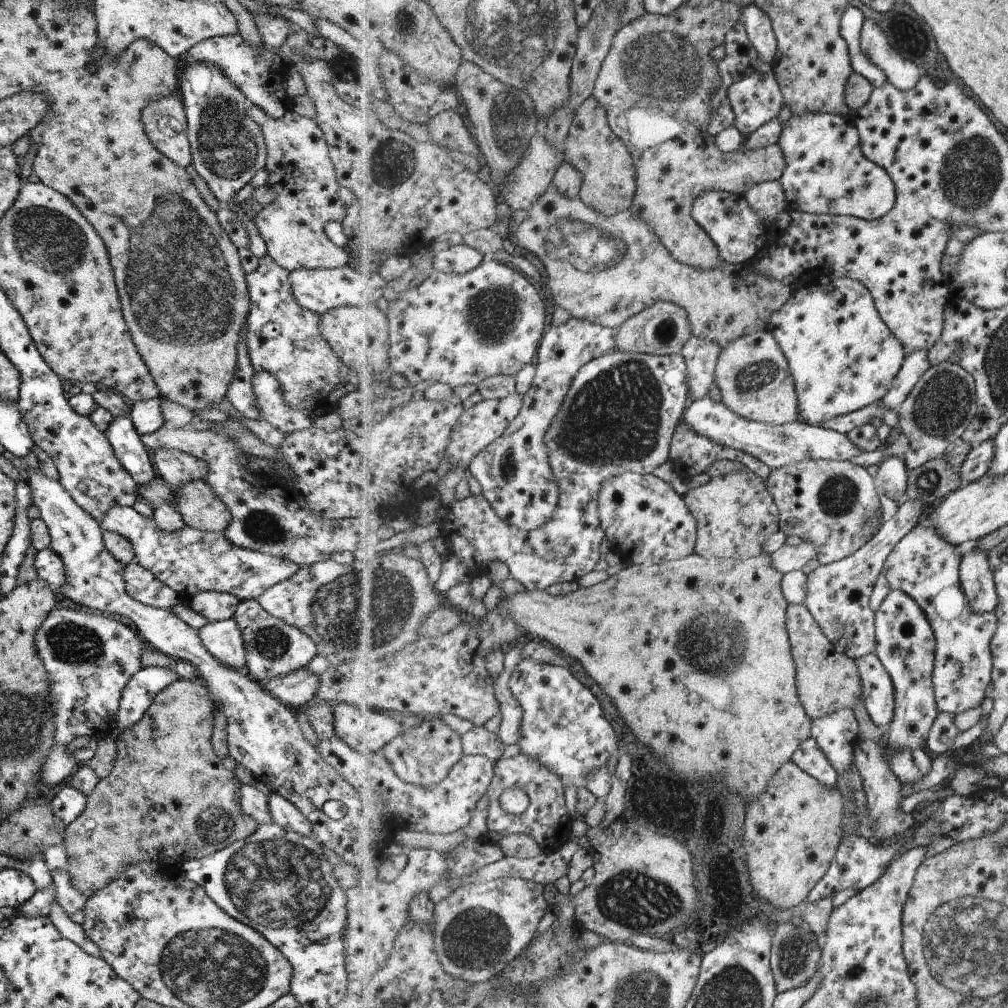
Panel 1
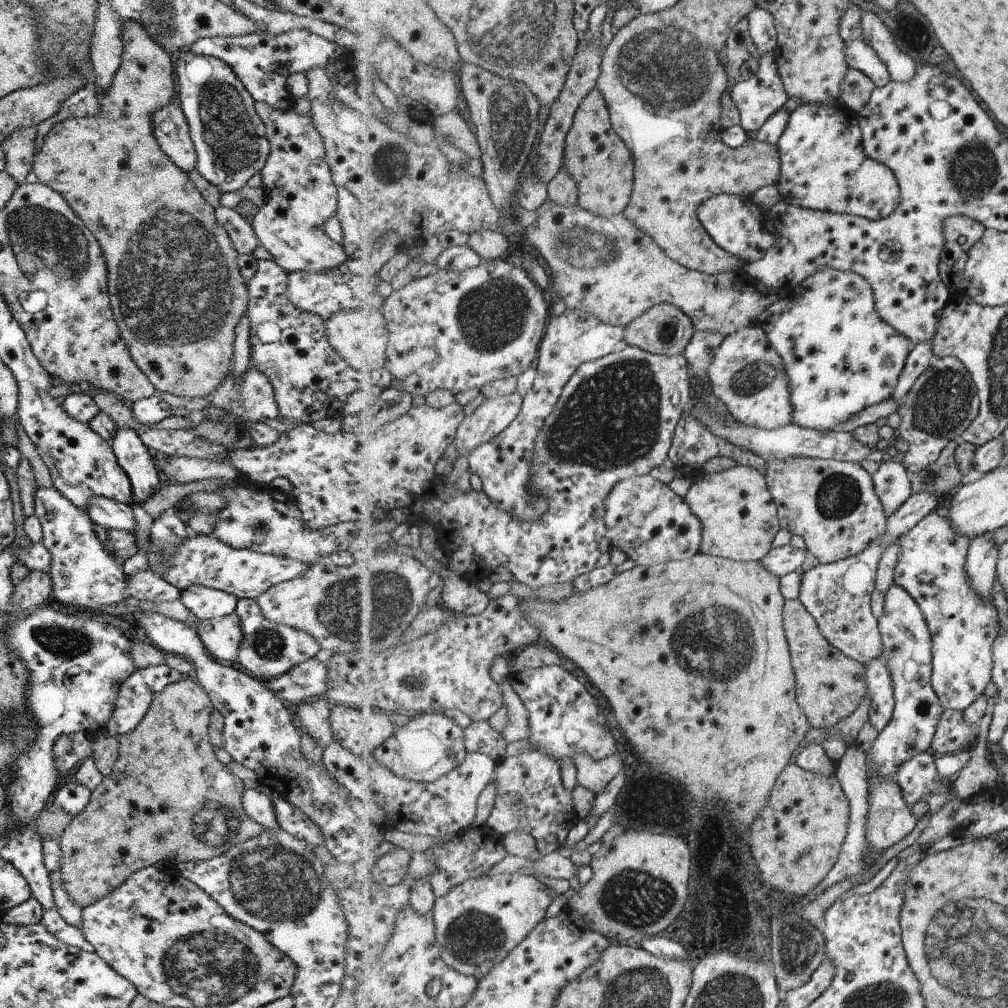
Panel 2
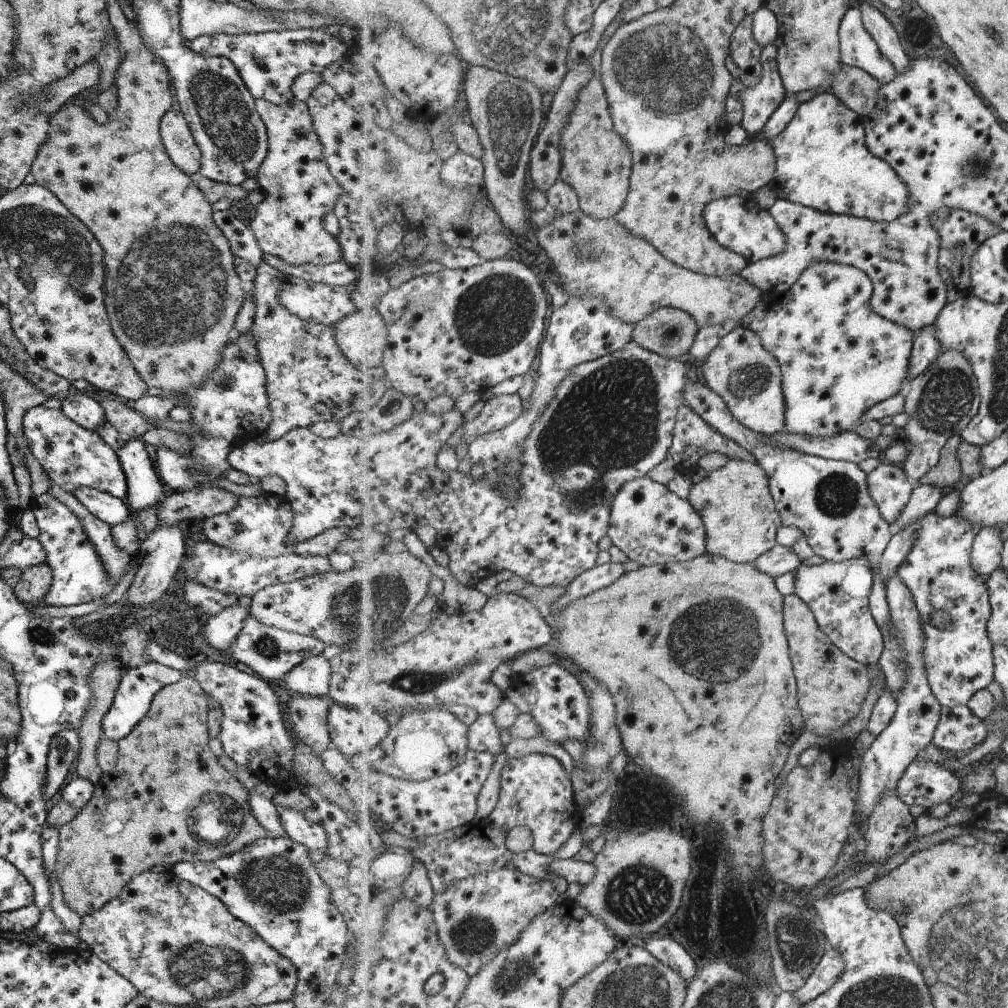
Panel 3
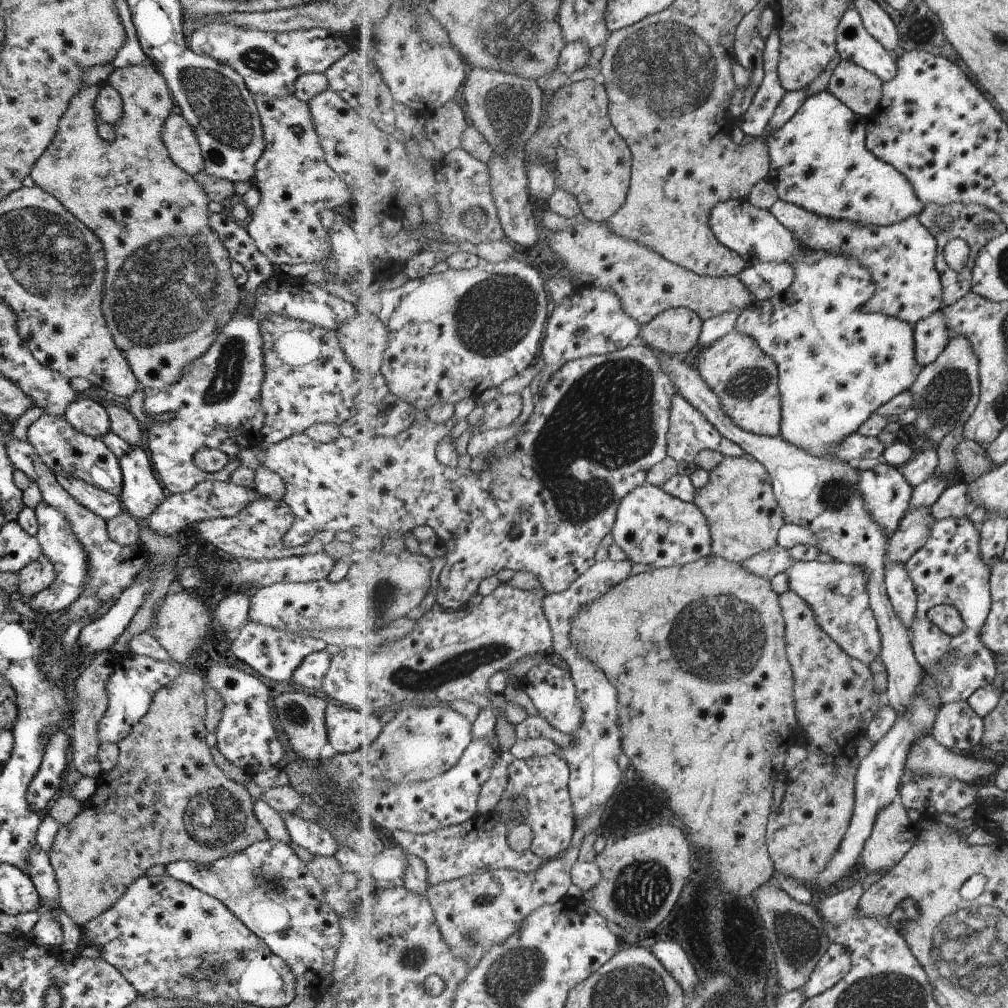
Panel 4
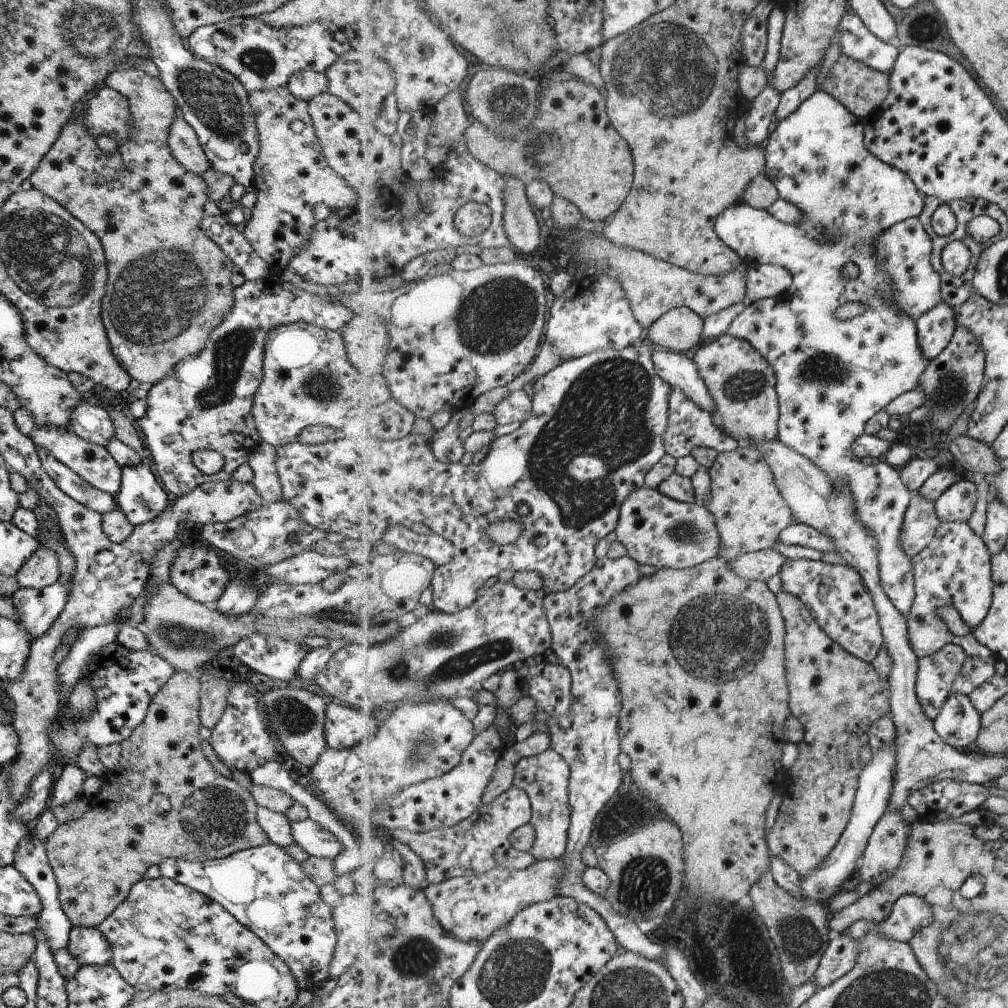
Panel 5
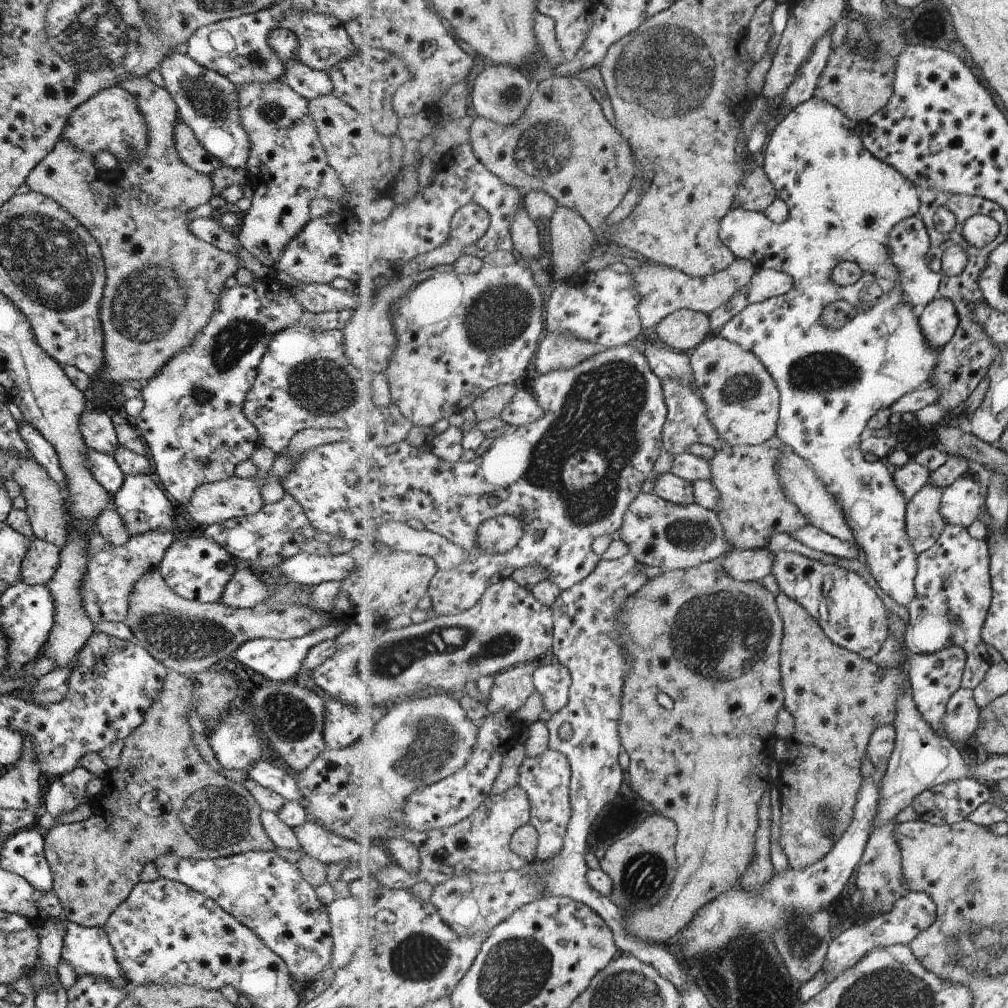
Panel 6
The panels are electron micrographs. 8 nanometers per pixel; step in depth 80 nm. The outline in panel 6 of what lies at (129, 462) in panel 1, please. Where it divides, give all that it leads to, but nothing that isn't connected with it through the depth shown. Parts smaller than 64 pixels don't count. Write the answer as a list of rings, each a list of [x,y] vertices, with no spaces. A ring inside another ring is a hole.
[[[153,475],[124,476],[119,490],[111,497],[111,503],[110,507],[120,516],[129,537],[173,528],[176,506],[161,489]]]

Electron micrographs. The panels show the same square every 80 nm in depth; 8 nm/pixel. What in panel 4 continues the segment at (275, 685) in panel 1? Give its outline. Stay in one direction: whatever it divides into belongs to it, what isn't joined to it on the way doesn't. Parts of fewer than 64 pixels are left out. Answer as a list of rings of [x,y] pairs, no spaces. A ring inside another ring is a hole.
[[[325,649],[309,653],[301,661],[301,664],[294,668],[290,680],[293,684],[299,684],[303,688],[318,688],[321,690],[322,678],[327,672],[330,663],[330,656]]]

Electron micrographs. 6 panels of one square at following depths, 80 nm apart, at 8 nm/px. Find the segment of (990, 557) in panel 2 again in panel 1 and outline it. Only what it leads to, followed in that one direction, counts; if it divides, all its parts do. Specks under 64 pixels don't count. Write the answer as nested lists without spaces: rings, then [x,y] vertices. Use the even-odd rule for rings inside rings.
[[[973,548],[963,555],[960,579],[973,608],[980,613],[996,610],[1000,603],[990,551]]]

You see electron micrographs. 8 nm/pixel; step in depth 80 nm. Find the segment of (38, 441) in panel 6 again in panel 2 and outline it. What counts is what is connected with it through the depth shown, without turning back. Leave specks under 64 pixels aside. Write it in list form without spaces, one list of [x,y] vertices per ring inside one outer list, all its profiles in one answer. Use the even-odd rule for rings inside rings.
[[[93,497],[88,500],[88,505],[86,506],[86,513],[90,520],[96,525],[102,526],[105,530],[117,529],[122,531],[132,532],[132,535],[136,537],[136,532],[134,531],[134,521],[133,512],[131,511],[131,506],[126,505],[116,500],[111,500],[107,497]]]

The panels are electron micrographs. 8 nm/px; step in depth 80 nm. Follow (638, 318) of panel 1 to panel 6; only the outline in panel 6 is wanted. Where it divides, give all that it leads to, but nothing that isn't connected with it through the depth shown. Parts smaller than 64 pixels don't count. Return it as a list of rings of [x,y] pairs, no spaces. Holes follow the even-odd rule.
[[[681,309],[660,322],[653,332],[675,350],[691,350],[713,335],[710,324],[710,315],[696,310]]]

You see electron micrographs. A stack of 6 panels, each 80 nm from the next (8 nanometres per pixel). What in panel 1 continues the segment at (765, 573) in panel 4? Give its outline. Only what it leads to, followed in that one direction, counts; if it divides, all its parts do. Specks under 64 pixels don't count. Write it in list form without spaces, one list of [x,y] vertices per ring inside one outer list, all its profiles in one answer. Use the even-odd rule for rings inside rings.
[[[803,541],[798,545],[789,545],[787,542],[772,556],[772,565],[777,571],[787,574],[793,571],[800,571],[805,568],[809,559],[819,559],[819,549],[809,541]]]

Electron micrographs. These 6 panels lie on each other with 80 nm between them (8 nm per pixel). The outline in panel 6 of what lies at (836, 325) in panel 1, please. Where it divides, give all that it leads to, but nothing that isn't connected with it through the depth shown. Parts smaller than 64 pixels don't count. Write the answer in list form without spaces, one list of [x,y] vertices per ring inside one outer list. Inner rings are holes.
[[[813,97],[807,102],[796,106],[789,111],[788,115],[777,124],[771,135],[765,151],[760,156],[762,166],[767,176],[772,180],[773,186],[776,188],[779,199],[784,200],[790,206],[790,217],[782,223],[773,222],[764,212],[749,211],[747,209],[737,209],[733,207],[728,215],[720,222],[720,235],[724,243],[733,251],[733,254],[740,259],[747,259],[751,262],[759,262],[759,266],[765,266],[767,260],[767,250],[769,250],[769,266],[771,269],[786,272],[794,279],[794,288],[786,295],[773,297],[760,303],[750,303],[743,312],[740,312],[734,319],[731,319],[721,330],[719,334],[728,341],[740,344],[741,348],[747,349],[769,369],[769,372],[776,380],[777,386],[780,388],[780,423],[778,424],[779,438],[800,457],[803,457],[810,467],[816,472],[816,475],[824,482],[825,488],[836,496],[837,500],[844,508],[845,516],[848,518],[853,532],[856,534],[856,542],[858,546],[865,552],[866,560],[870,564],[870,570],[880,588],[895,602],[908,606],[916,595],[916,576],[919,571],[920,553],[912,545],[912,541],[908,535],[906,514],[908,511],[908,498],[897,488],[896,480],[892,475],[892,468],[886,462],[867,462],[865,452],[862,450],[863,438],[866,436],[868,424],[871,418],[875,416],[881,409],[892,408],[892,406],[905,395],[914,393],[925,385],[930,385],[932,376],[938,366],[938,360],[942,350],[936,349],[928,341],[925,336],[923,327],[920,323],[920,317],[914,311],[914,306],[906,299],[902,286],[902,276],[900,270],[894,263],[891,256],[892,248],[890,247],[889,234],[892,234],[893,228],[907,217],[915,217],[919,214],[921,206],[921,189],[916,184],[905,178],[893,165],[887,161],[876,157],[869,149],[864,147],[864,140],[861,136],[862,125],[857,121],[851,120],[840,108],[832,105],[829,101],[824,101]],[[845,260],[855,262],[864,272],[862,278],[851,286],[841,287],[837,283],[833,286],[831,282],[831,270],[837,266],[839,262]],[[849,301],[851,304],[859,308],[859,314],[849,324],[840,329],[830,329],[824,325],[824,310],[834,302]]]

